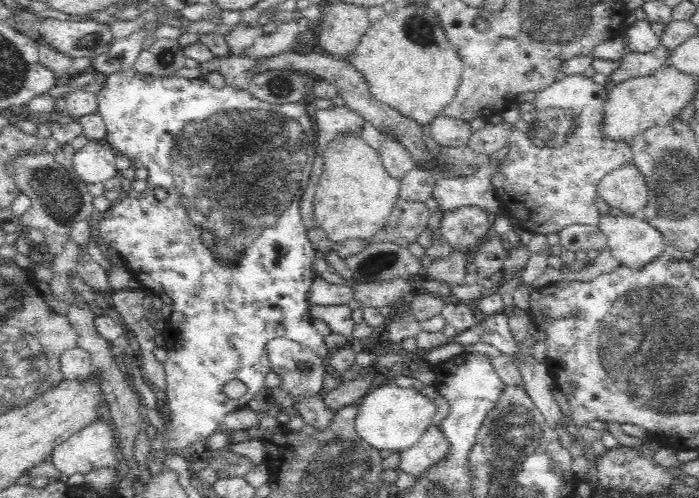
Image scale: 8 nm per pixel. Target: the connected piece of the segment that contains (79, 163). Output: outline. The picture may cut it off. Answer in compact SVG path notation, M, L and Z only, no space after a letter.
M89 139L87 144L80 150L75 151L73 156L73 163L75 172L79 176L79 180L86 184L104 184L106 181L110 181L118 174L117 169L117 152L110 146L110 143L104 140L92 140Z

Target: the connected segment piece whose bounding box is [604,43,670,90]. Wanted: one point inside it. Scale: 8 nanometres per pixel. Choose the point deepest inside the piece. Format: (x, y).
(633, 65)

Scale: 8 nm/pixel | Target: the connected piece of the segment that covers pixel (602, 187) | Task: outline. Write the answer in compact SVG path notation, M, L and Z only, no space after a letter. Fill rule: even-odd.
M633 162L614 168L597 187L597 194L611 208L619 208L627 215L638 215L648 206L649 188L645 176Z

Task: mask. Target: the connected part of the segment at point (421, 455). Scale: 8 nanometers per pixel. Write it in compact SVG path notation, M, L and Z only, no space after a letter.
M430 424L414 446L399 452L401 457L399 469L420 477L425 471L432 469L432 466L447 458L449 446L450 443L442 429Z

